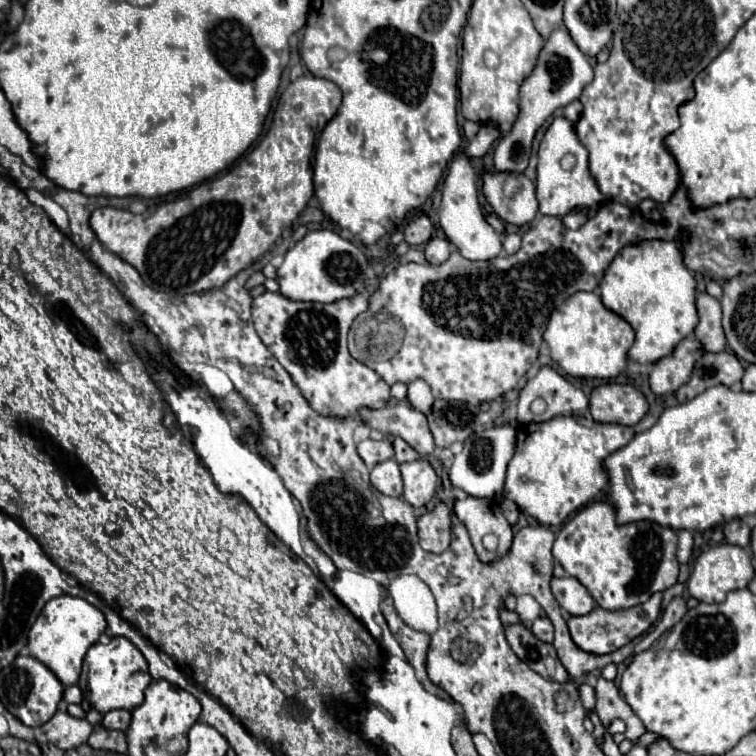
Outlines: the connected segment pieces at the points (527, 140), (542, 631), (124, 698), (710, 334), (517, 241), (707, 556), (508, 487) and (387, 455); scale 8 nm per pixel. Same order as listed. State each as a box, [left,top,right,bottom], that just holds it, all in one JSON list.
[[493,27,593,173],[531,617,553,643],[79,637,151,713],[693,293,727,353],[503,233,521,255],[689,543,755,603],[503,412,635,525],[357,439,393,465]]

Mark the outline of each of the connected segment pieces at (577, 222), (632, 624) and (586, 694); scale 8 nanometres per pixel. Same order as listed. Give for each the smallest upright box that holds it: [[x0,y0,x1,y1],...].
[[563,211,587,229],[567,593,663,655],[577,685,595,709]]

